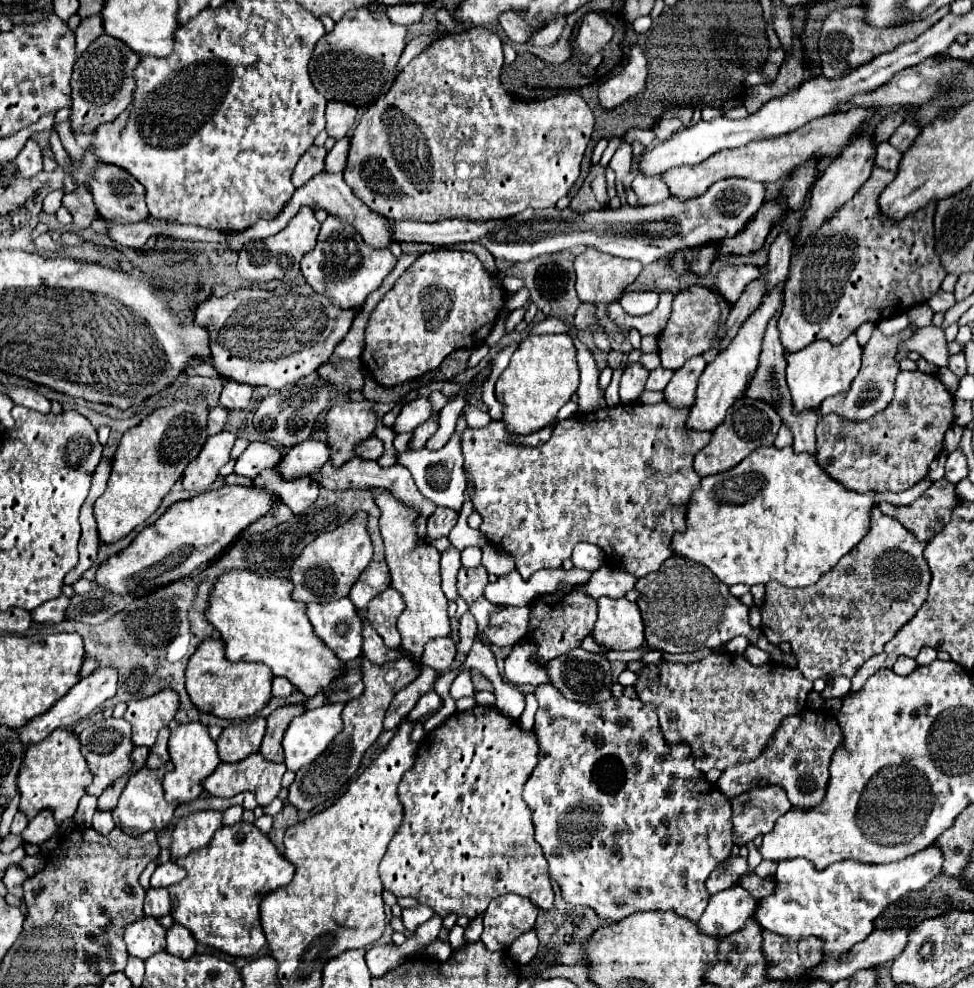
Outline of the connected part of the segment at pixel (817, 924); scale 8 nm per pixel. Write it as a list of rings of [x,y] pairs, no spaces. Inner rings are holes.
[[[933,845],[903,859],[903,861],[889,863],[889,865],[867,865],[867,863],[859,863],[859,861],[839,861],[839,863],[831,863],[823,871],[817,871],[813,861],[807,861],[807,859],[779,861],[777,873],[775,873],[775,891],[759,901],[757,911],[755,911],[755,921],[763,931],[771,931],[781,937],[789,937],[793,941],[801,941],[811,935],[821,937],[827,941],[827,955],[837,957],[841,953],[847,953],[847,949],[851,949],[851,945],[863,941],[873,931],[875,919],[891,903],[895,903],[897,899],[901,899],[909,891],[923,889],[931,879],[935,879],[939,875],[941,863],[943,863],[943,859],[939,857],[939,849],[935,849]]]

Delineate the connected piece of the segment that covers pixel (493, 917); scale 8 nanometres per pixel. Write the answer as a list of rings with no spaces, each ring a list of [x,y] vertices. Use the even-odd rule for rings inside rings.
[[[517,893],[495,897],[485,911],[481,941],[491,951],[505,951],[525,931],[535,927],[537,905]]]

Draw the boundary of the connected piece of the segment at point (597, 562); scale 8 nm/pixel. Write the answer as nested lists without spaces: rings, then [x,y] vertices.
[[[577,543],[575,549],[573,549],[573,555],[571,555],[571,561],[573,561],[575,569],[597,571],[605,563],[605,557],[603,557],[603,551],[597,545]]]

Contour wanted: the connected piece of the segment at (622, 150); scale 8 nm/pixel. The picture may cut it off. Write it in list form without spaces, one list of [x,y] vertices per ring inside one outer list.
[[[621,138],[620,145],[608,165],[616,174],[616,192],[621,200],[622,206],[627,205],[626,193],[622,180],[630,172],[632,165],[632,150],[632,146],[628,144],[624,138]]]

